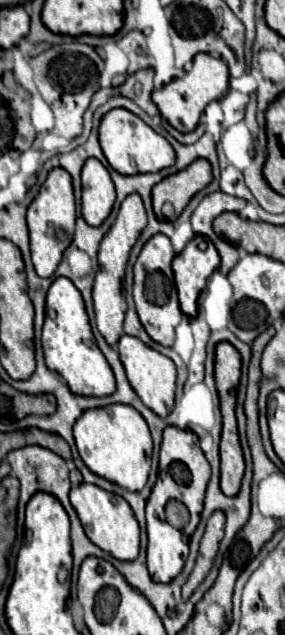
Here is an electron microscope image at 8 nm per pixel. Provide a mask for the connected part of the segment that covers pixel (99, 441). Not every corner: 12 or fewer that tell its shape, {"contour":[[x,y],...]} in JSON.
{"contour":[[137,409],[85,411],[73,427],[89,471],[141,491],[153,439]]}

